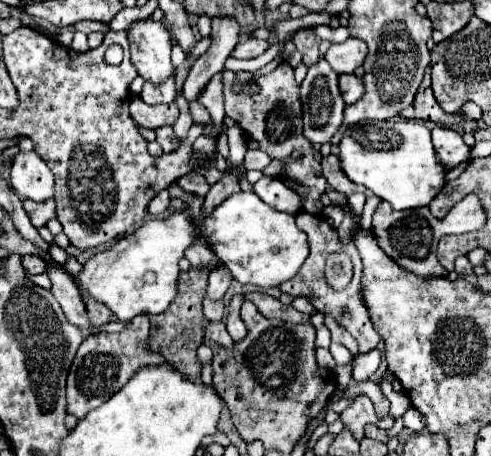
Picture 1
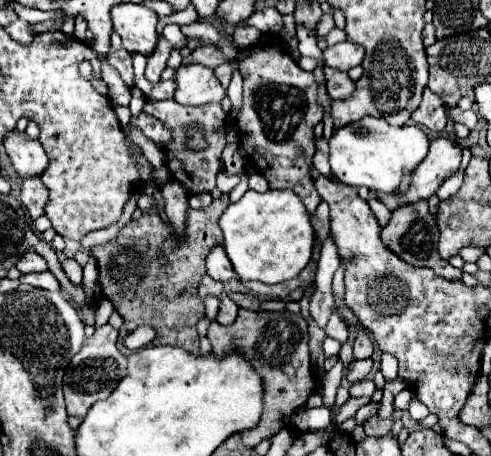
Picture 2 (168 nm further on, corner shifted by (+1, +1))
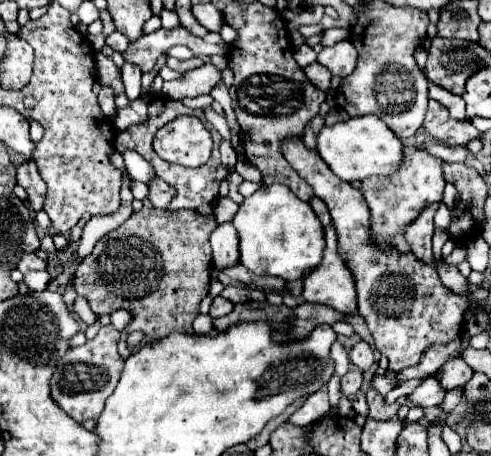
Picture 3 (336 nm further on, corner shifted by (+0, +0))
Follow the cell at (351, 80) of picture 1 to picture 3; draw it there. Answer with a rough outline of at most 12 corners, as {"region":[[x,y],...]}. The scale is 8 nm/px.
{"region":[[318,62],[304,72],[322,92],[330,90],[332,74]]}

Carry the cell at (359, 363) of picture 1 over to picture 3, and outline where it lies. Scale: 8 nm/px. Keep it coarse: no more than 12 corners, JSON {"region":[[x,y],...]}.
{"region":[[362,372],[342,378],[342,392],[350,398],[362,386]]}

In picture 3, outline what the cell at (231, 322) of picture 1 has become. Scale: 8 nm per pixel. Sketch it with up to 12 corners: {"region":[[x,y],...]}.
{"region":[[218,296],[210,306],[212,318],[226,316],[234,304]]}

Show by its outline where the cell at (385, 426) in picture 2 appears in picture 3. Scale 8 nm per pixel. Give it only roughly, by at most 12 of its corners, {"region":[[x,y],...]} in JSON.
{"region":[[368,390],[368,418],[394,418],[406,398],[384,404],[384,396]]}

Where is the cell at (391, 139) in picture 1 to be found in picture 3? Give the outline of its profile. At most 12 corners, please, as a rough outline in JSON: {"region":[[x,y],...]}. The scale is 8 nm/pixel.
{"region":[[368,114],[324,126],[318,154],[340,180],[396,174],[404,144]]}

